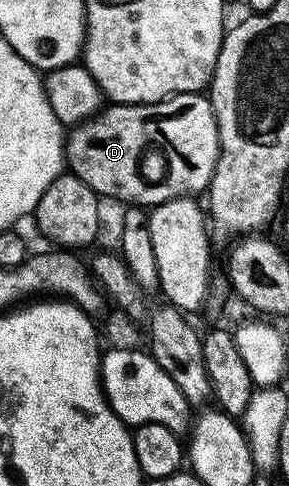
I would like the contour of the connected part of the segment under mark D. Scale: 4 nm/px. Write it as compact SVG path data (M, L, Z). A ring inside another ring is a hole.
M204 92L199 93L175 93L164 101L156 101L150 105L119 105L110 104L108 108L88 120L83 125L76 126L67 137L67 165L74 177L83 179L87 187L102 197L117 197L124 203L132 203L142 207L162 205L176 197L187 197L190 195L204 194L209 187L209 181L217 167L217 156L221 153L221 136L217 134L217 117L213 113L212 100Z

